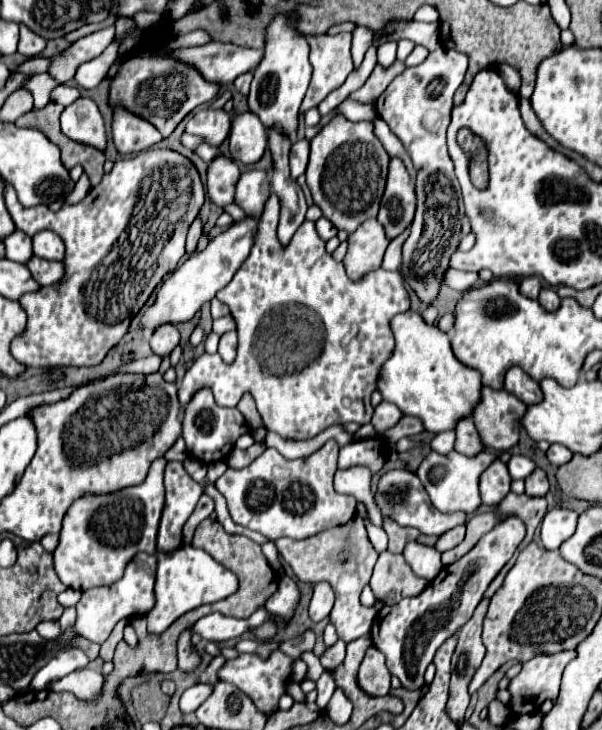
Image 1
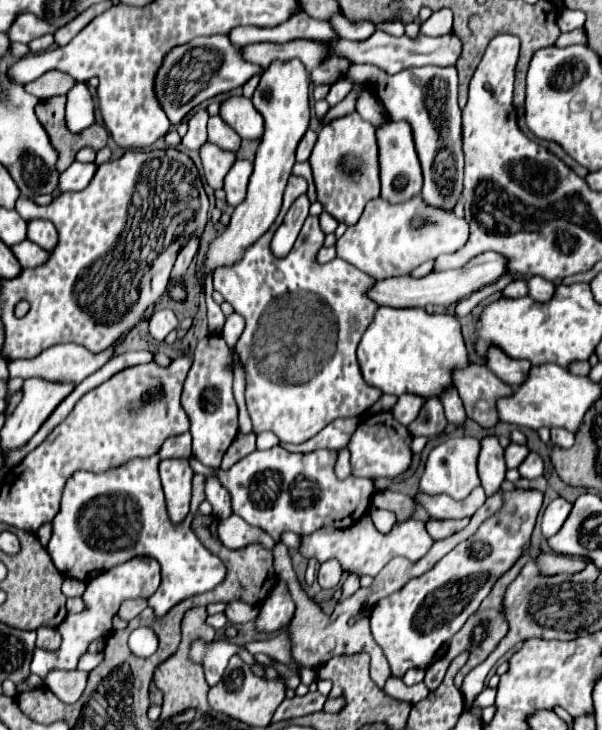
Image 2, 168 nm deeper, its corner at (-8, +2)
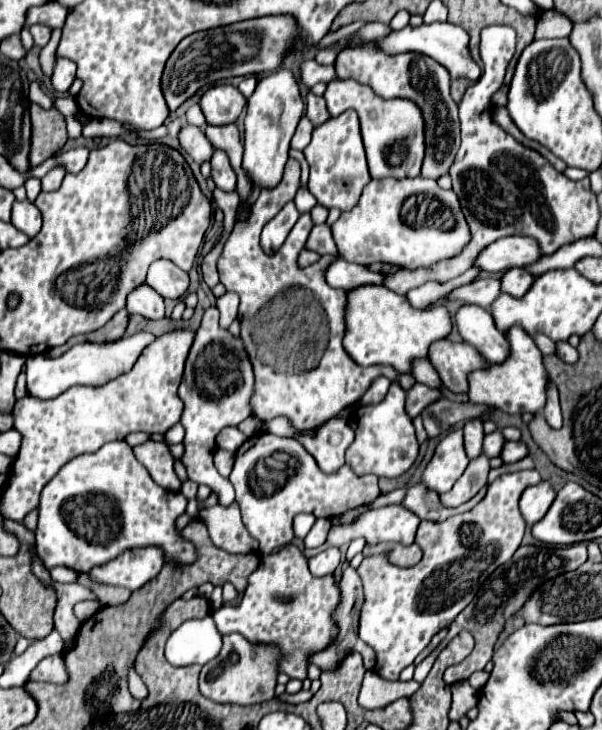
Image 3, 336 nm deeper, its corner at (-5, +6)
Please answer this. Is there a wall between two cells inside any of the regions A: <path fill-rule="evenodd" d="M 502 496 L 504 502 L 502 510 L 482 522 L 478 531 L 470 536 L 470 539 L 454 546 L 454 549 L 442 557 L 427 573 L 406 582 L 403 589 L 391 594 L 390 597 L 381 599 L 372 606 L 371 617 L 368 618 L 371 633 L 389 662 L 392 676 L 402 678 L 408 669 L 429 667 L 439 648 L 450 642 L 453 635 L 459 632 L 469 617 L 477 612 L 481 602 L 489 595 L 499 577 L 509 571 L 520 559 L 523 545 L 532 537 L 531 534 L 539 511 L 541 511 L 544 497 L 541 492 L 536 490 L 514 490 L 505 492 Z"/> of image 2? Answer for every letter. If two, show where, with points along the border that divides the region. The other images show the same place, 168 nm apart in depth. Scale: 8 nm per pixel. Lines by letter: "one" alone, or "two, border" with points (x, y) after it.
A: one

